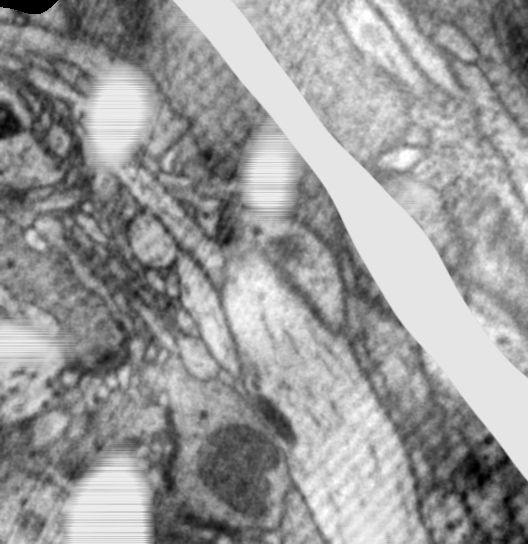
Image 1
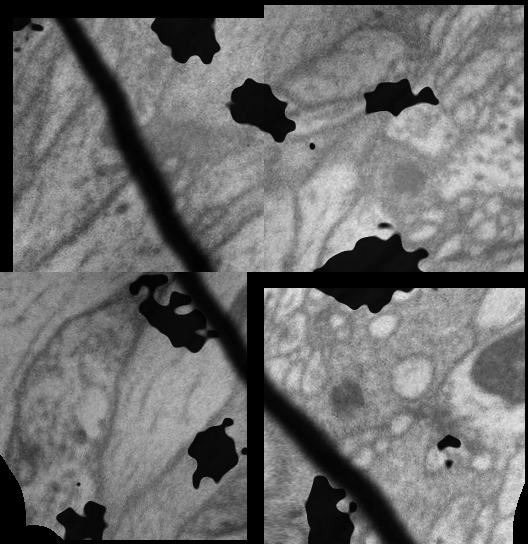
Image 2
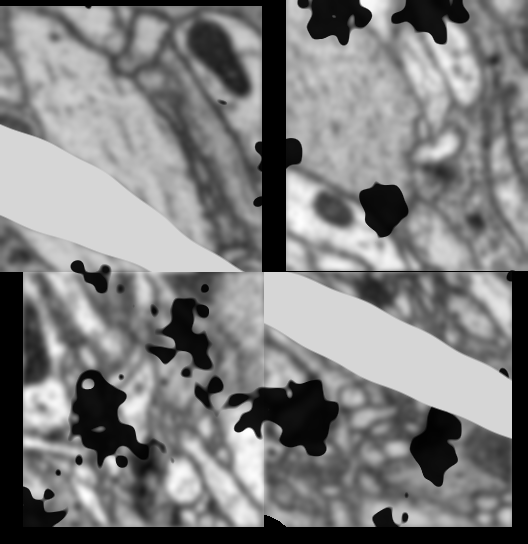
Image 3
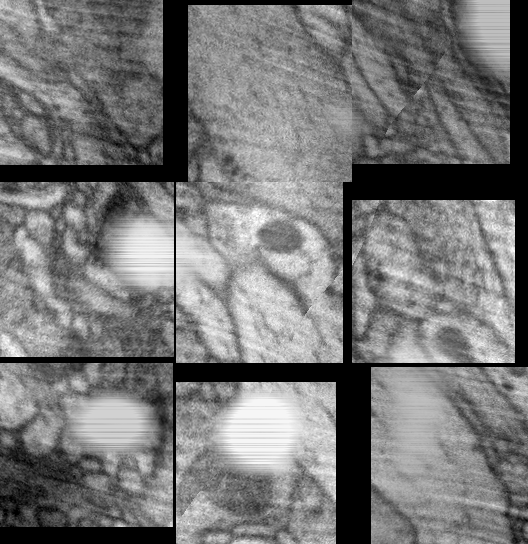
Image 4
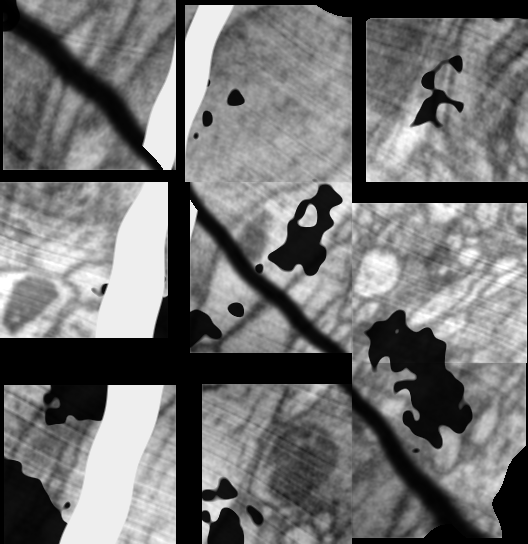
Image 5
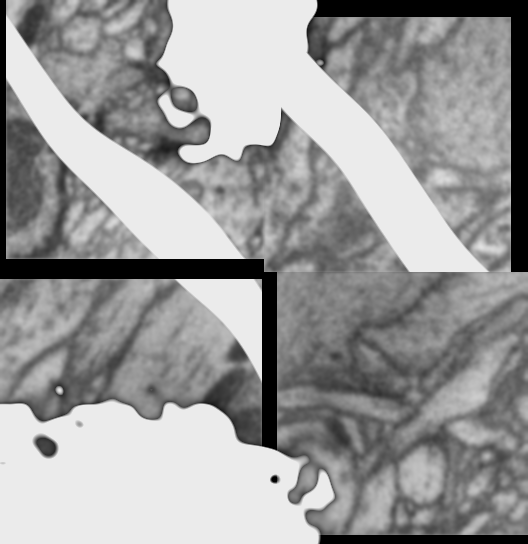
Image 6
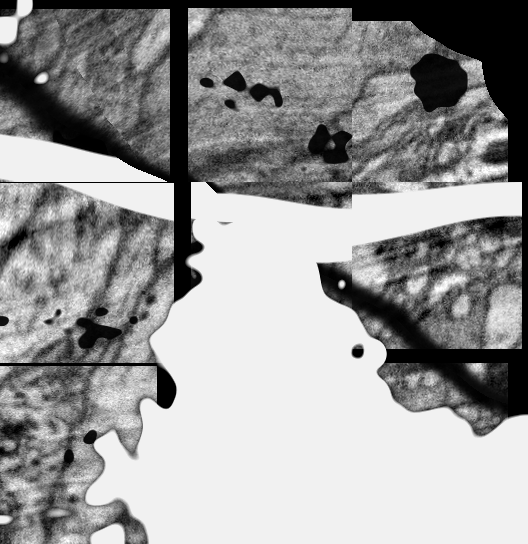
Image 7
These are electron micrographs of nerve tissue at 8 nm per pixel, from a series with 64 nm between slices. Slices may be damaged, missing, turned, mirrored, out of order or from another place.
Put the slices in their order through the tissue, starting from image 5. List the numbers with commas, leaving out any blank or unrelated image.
5, 3, 4, 1, 6, 7, 2

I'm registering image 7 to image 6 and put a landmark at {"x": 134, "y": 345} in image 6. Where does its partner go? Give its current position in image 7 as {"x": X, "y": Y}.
{"x": 133, "y": 334}

